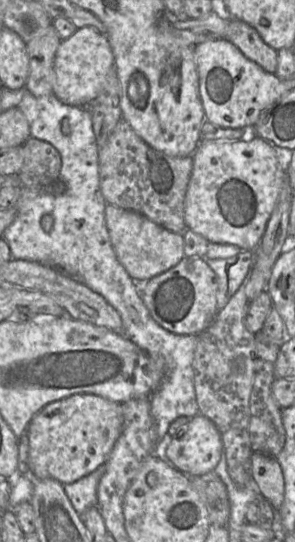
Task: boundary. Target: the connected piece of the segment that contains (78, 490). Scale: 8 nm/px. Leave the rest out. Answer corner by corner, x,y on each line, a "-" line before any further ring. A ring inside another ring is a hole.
105,464
74,483
63,485
73,508
82,517
89,508
98,504
97,487
104,472

